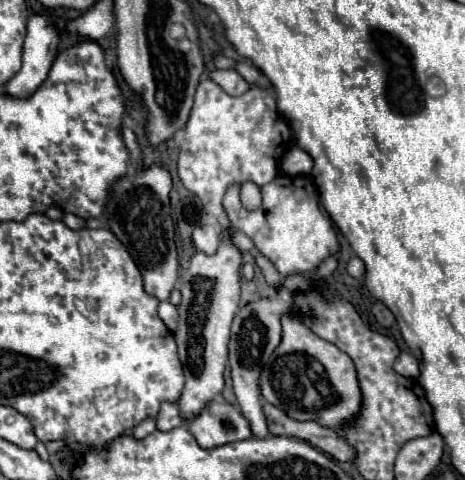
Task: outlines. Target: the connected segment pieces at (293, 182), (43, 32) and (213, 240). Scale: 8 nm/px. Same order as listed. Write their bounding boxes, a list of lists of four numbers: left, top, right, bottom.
[[223,176,339,276],[5,14,57,98],[193,226,219,254]]

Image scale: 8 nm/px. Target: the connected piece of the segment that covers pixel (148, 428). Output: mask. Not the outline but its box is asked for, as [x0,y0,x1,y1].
[133,418,155,440]

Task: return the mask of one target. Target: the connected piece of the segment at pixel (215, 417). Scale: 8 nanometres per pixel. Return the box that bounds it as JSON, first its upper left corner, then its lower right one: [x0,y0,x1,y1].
[187,400,253,448]

